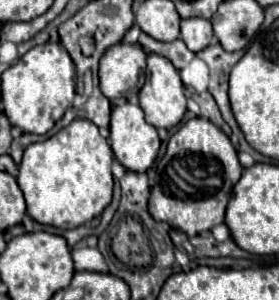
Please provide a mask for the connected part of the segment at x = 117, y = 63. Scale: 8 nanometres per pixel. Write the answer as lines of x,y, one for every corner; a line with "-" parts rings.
115,43
99,61
99,87
107,99
129,99
143,87
145,51
139,45

